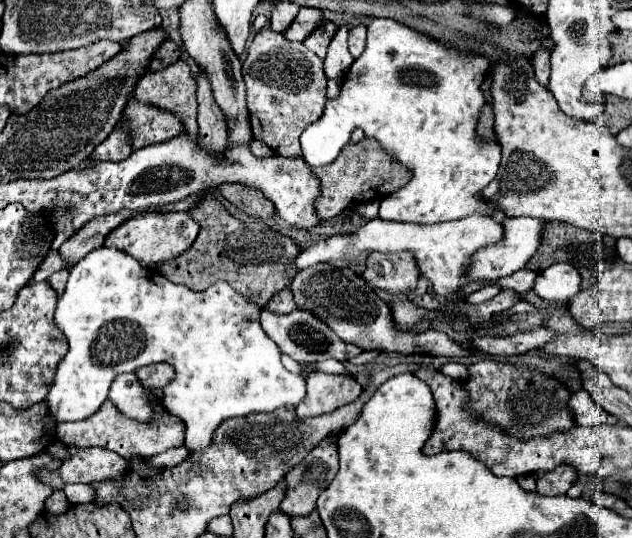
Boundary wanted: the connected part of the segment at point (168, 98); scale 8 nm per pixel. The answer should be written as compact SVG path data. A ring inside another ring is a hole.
M179 59L175 65L167 67L165 71L157 71L157 73L147 73L133 97L139 99L139 101L145 101L145 103L153 103L155 107L161 107L161 109L167 109L167 111L173 111L175 115L179 115L179 119L185 123L185 129L187 129L187 135L191 137L197 137L199 135L199 129L197 129L197 101L195 101L195 89L197 89L197 83L189 71L189 65L187 61Z

